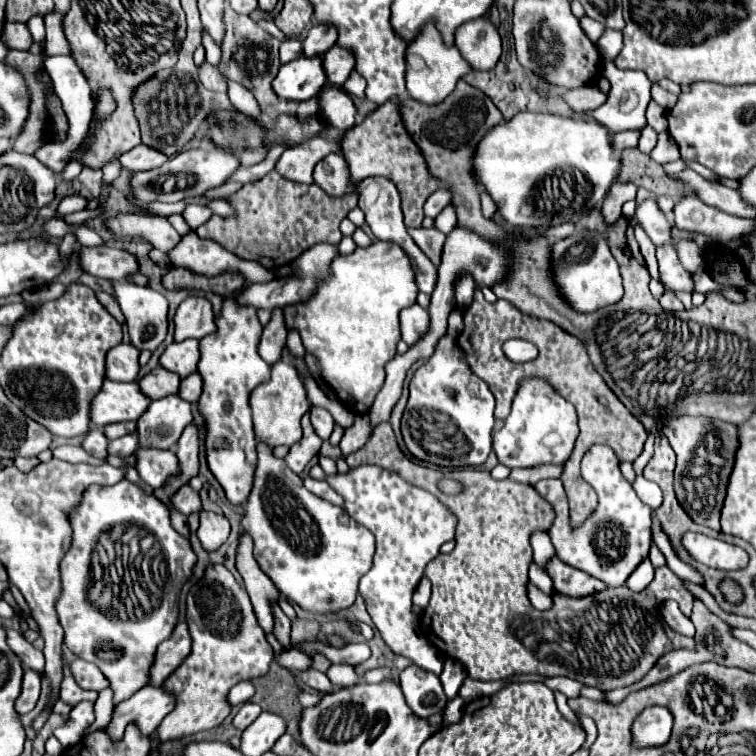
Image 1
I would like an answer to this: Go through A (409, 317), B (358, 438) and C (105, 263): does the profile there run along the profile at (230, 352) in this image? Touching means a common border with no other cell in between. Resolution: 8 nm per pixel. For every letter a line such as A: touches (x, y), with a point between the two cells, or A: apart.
A: apart
B: apart
C: apart

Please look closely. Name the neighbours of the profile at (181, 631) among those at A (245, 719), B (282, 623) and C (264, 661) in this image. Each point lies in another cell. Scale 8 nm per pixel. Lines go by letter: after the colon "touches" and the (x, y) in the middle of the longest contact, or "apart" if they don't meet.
A: apart
B: apart
C: touches (185, 656)

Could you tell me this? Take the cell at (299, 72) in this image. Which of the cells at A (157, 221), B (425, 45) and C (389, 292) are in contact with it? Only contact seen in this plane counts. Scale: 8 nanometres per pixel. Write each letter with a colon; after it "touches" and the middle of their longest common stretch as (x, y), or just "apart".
A: apart
B: apart
C: apart

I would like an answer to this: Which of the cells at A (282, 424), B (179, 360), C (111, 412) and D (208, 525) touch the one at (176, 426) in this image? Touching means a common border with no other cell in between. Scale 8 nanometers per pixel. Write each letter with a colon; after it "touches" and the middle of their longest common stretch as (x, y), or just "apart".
A: apart
B: apart
C: touches (144, 411)
D: apart

